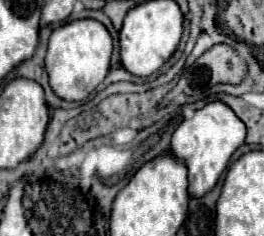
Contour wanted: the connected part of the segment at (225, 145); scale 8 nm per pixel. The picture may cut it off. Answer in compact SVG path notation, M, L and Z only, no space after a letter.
M223 101L207 103L203 109L195 111L195 115L191 119L185 119L175 129L175 133L171 137L171 153L185 161L185 165L189 169L189 193L193 197L201 197L217 185L221 173L229 165L231 155L237 151L237 147L243 145L245 135L247 135L245 123Z

